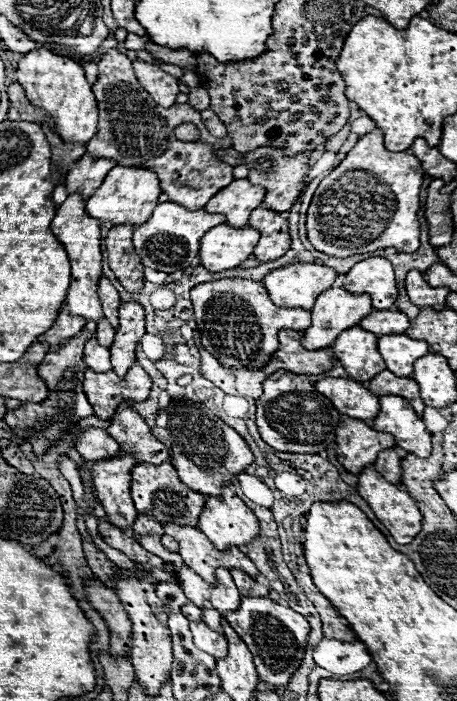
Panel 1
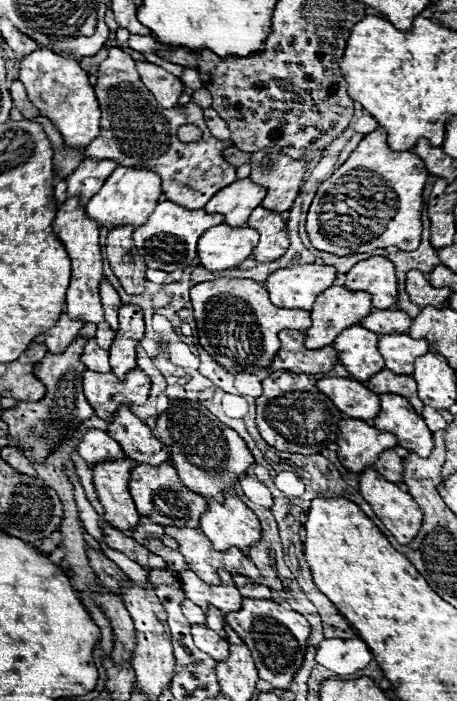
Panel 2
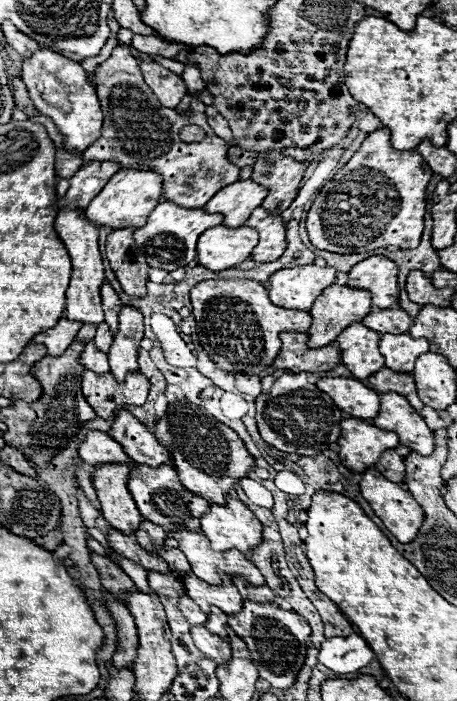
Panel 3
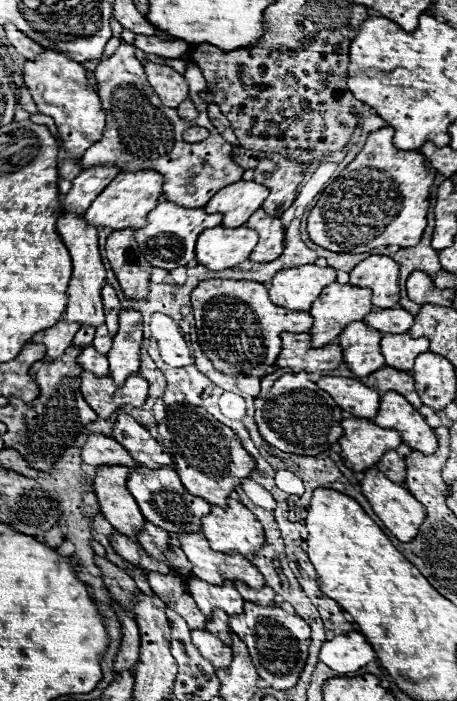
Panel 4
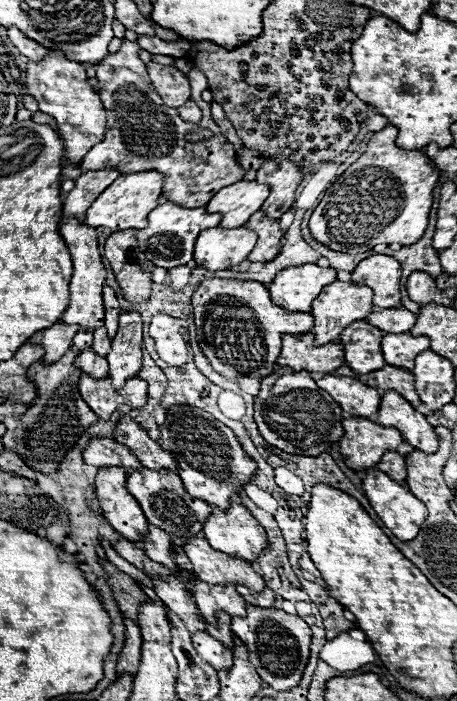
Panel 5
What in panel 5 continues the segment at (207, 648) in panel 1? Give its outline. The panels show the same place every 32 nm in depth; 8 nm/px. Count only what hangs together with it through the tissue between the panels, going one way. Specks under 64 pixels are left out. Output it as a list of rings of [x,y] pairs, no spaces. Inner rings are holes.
[[[194,632],[192,642],[198,654],[216,670],[228,670],[228,666],[232,666],[232,650],[228,650],[222,642],[212,638],[208,632]]]

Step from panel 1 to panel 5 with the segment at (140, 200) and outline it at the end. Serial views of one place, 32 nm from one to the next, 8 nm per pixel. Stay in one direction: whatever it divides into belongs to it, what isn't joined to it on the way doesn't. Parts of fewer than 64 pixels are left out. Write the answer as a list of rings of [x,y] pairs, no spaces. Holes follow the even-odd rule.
[[[134,172],[134,174],[120,174],[88,208],[86,224],[92,228],[110,228],[112,232],[118,230],[140,230],[148,226],[148,214],[158,206],[158,198],[162,194],[164,176],[160,172]]]

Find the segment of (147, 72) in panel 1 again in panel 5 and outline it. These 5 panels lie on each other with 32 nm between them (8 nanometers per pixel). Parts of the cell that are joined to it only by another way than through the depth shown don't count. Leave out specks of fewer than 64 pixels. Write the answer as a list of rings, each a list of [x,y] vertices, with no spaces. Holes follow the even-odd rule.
[[[148,62],[146,70],[148,70],[152,86],[156,88],[156,92],[160,94],[166,106],[178,108],[186,100],[190,100],[190,82],[174,66],[162,66],[156,62]]]

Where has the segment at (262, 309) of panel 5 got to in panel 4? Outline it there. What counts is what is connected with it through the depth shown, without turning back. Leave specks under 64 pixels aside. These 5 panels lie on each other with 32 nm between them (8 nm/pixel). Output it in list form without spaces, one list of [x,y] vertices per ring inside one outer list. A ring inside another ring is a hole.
[[[204,280],[192,294],[192,312],[202,350],[214,368],[228,376],[266,376],[280,354],[282,332],[308,332],[312,316],[296,310],[280,310],[268,298],[268,290],[252,280]]]

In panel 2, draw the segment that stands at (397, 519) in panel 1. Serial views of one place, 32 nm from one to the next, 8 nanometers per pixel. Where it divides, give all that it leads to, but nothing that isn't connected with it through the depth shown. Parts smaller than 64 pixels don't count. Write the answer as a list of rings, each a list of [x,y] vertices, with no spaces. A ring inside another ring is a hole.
[[[366,468],[360,474],[360,494],[400,544],[412,542],[420,532],[422,512],[414,498],[384,480],[374,468]]]

